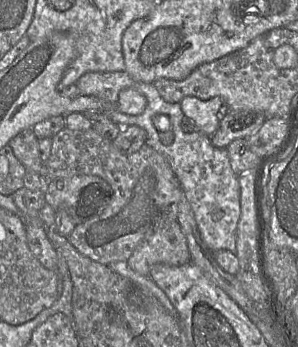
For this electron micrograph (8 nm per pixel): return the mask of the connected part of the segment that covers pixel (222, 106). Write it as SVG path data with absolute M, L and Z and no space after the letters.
M186 96L180 105L183 114L194 123L195 130L209 137L217 131L221 119L230 110L221 97L202 100Z

